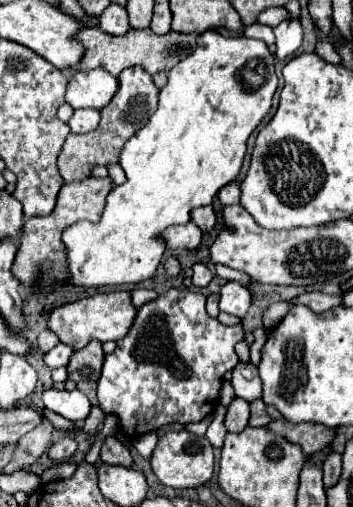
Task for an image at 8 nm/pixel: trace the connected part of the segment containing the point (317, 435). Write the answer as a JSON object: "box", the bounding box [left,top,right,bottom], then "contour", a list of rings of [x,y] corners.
{"box":[268,419,336,455],"contour":[[[286,419],[272,421],[268,425],[274,433],[280,433],[292,443],[298,443],[304,451],[304,455],[314,455],[326,447],[332,445],[336,437],[336,429],[326,429],[318,423],[290,423]]]}

